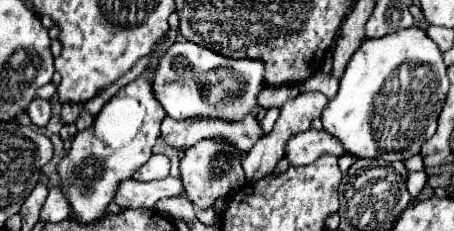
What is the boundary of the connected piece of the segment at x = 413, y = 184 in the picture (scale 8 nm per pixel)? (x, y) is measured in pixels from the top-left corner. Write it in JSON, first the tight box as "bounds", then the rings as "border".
{"bounds":[406,171,428,197],"border":[[[418,171],[418,173],[408,173],[408,179],[406,179],[406,185],[408,185],[408,191],[412,197],[418,197],[418,193],[424,189],[428,177],[424,171]]]}

